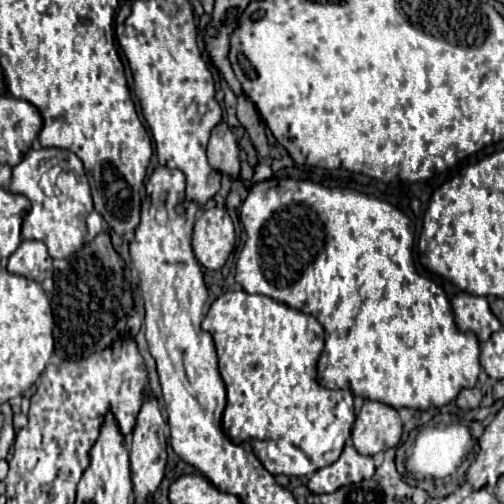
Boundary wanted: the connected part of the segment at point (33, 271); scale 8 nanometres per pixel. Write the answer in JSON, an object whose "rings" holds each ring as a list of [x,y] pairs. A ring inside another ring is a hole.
{"rings":[[[22,240],[18,250],[8,260],[8,272],[20,274],[28,280],[42,282],[46,270],[52,268],[52,258],[44,242],[38,240]]]}

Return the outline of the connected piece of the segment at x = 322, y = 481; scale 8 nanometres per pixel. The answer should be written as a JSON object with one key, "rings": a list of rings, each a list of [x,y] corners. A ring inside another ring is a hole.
{"rings":[[[348,442],[340,454],[340,458],[316,470],[308,480],[308,490],[314,494],[328,494],[336,492],[340,486],[362,482],[364,478],[372,478],[374,462],[370,456],[362,456],[356,448]]]}

